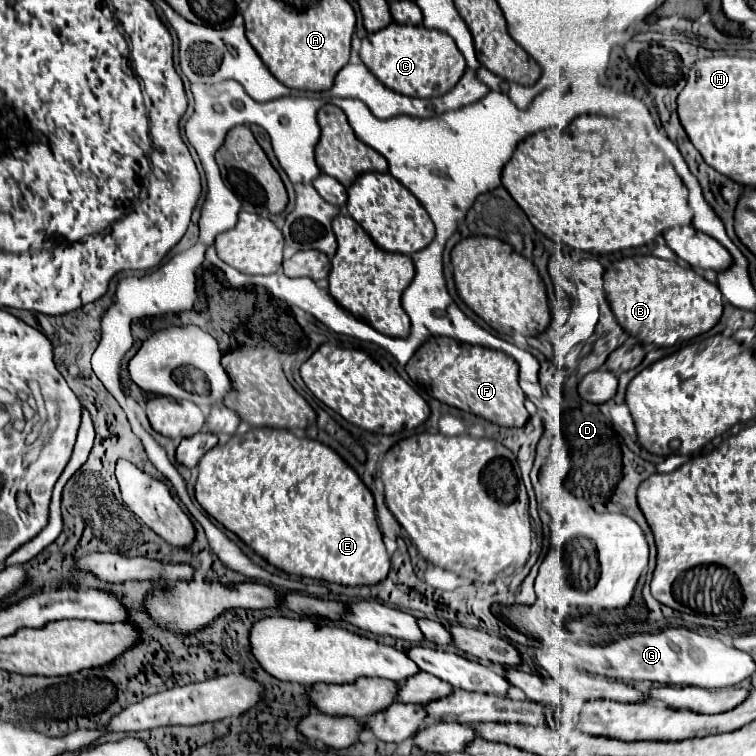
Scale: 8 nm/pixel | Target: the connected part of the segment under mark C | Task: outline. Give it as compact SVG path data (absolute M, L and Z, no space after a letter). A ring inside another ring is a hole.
M397 22L369 34L363 40L361 60L387 88L417 98L435 98L447 94L467 68L463 54L459 48L455 48L455 42L445 32L423 28L421 24L411 26Z

